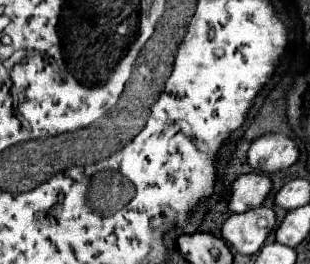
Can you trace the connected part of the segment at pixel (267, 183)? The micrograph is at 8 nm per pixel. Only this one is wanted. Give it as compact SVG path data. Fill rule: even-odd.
M259 173L239 175L231 185L231 195L227 207L231 213L245 213L263 203L267 193L271 191L271 179Z

